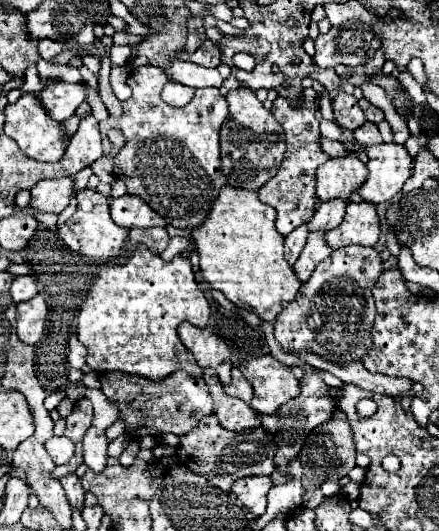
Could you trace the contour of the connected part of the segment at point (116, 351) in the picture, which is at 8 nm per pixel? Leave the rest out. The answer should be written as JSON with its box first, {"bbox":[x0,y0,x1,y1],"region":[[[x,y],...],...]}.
{"bbox":[78,244,210,380],"region":[[[140,244],[126,264],[104,268],[98,280],[92,284],[78,312],[78,340],[86,346],[88,350],[86,364],[94,372],[124,370],[128,374],[138,374],[150,380],[162,380],[176,370],[186,370],[190,376],[200,378],[202,368],[194,362],[194,356],[190,354],[190,350],[186,350],[186,346],[178,338],[178,324],[188,320],[192,324],[206,326],[208,318],[210,318],[210,302],[198,288],[190,260],[184,258],[182,254],[176,254],[172,260],[166,262],[160,254]]]}

